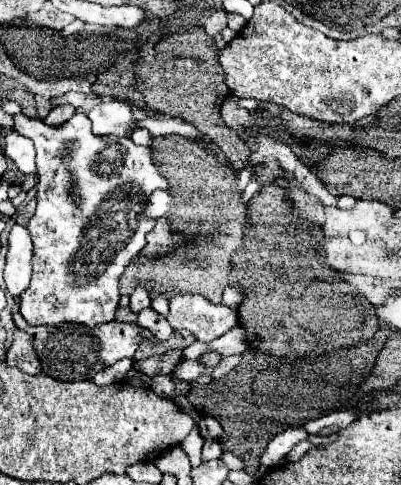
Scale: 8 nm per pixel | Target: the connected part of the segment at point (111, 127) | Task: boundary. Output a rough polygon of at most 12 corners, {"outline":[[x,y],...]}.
{"outline":[[104,97],[88,113],[94,135],[134,129],[128,101]]}

